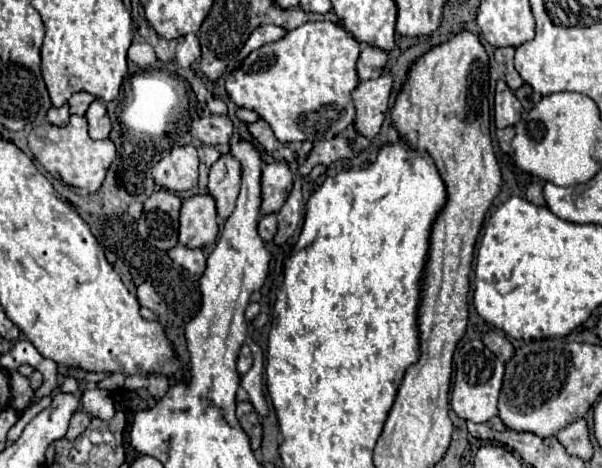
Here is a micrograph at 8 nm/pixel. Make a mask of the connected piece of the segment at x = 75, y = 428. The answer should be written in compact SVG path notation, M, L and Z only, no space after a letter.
M76 412L76 414L72 416L72 420L70 420L70 428L68 428L68 432L66 432L66 438L68 438L68 440L74 440L76 436L80 436L80 434L88 428L90 420L92 420L92 416L90 416L88 412Z

